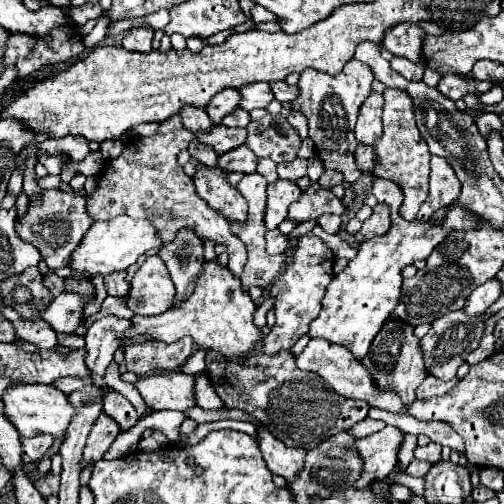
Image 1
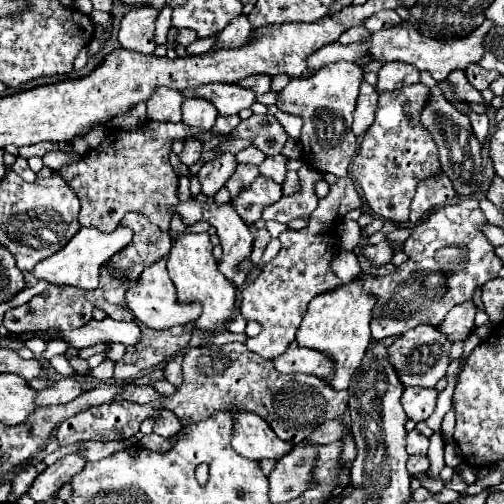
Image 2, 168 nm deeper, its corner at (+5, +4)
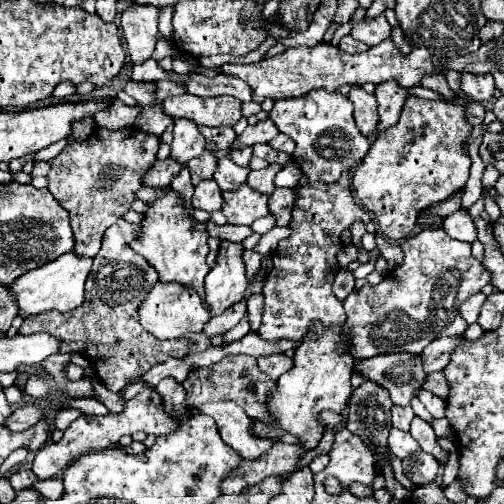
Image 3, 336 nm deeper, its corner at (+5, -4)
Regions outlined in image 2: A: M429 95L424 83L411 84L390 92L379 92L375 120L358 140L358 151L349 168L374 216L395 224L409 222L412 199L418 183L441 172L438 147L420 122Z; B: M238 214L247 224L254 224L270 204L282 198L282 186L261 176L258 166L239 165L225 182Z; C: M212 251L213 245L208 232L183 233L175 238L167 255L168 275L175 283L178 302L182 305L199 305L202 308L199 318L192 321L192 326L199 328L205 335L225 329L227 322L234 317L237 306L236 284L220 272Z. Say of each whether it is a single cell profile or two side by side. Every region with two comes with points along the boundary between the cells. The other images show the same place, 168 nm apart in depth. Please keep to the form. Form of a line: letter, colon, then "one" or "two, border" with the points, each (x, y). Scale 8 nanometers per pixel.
A: one
B: two, border (259, 175), (245, 188), (233, 201)
C: one

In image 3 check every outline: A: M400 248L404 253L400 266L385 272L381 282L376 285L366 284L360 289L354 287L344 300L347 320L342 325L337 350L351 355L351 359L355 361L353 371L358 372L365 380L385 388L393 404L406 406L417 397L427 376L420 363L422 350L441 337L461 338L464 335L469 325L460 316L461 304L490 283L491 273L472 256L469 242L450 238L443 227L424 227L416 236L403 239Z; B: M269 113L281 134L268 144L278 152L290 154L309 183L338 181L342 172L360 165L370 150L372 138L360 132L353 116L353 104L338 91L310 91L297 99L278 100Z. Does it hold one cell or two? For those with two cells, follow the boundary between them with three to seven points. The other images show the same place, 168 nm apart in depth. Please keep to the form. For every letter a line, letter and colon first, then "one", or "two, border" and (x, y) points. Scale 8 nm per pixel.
A: two, border (419, 356), (399, 351), (392, 354), (374, 355), (371, 358), (355, 361)
B: two, border (281, 134), (285, 133), (294, 142), (294, 149), (291, 155)

